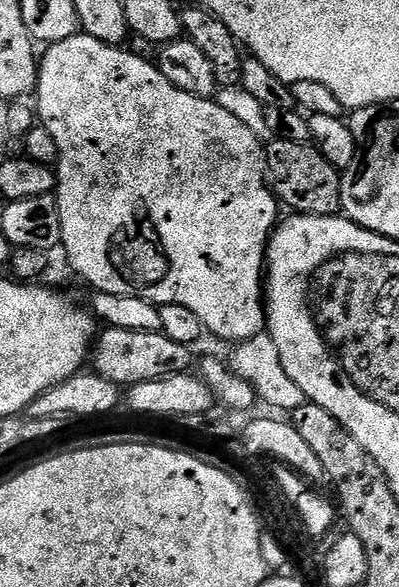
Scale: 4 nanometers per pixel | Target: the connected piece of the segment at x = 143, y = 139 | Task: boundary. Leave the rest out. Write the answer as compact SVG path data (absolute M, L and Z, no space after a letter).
M76 34L74 39L66 39L65 41L57 41L50 44L46 48L47 51L42 52L39 59L39 86L37 88L37 96L39 95L39 103L37 102L37 119L45 129L49 129L49 133L53 137L53 141L59 150L57 160L57 170L55 171L55 189L54 197L59 206L61 213L61 251L67 254L67 259L71 262L71 267L88 283L89 286L95 287L96 292L104 291L110 295L124 295L125 297L137 297L140 301L147 299L154 305L185 305L185 309L190 309L198 319L203 322L203 330L208 336L216 335L219 339L224 339L230 345L238 345L245 342L247 339L253 338L259 332L262 332L265 327L265 260L267 258L267 242L271 240L271 232L275 230L280 222L281 204L276 199L271 188L267 186L267 160L265 158L265 143L264 140L259 140L255 136L255 131L243 119L238 119L233 112L227 107L222 107L219 101L215 99L202 99L201 97L193 97L189 93L185 93L181 89L177 89L169 81L165 81L165 77L159 72L158 66L153 65L147 59L142 59L139 55L134 55L131 51L123 51L122 46L112 45L110 43L99 43L97 37L92 35Z

